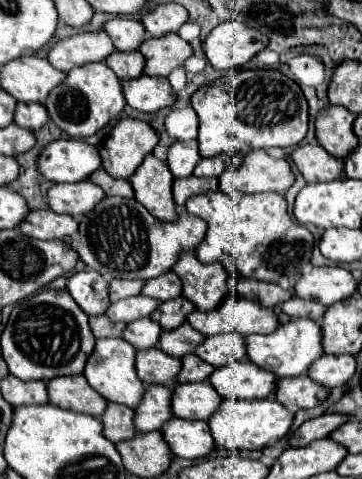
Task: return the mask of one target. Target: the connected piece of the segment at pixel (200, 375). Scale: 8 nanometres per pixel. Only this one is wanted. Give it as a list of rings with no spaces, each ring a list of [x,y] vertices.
[[[187,354],[181,360],[181,374],[177,376],[177,382],[203,382],[209,378],[213,370],[215,370],[213,366],[209,366],[195,354]]]

